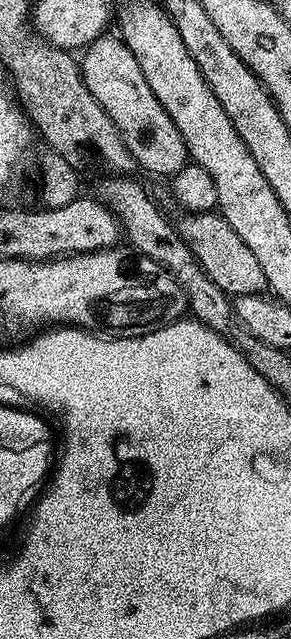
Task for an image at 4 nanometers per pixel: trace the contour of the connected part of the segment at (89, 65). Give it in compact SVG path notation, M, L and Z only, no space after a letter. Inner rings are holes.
M108 37L94 39L83 51L84 58L79 59L80 75L84 77L86 88L90 96L102 104L106 116L110 116L137 167L152 174L174 176L190 162L182 132L178 132L166 108L158 104L158 96L150 92L150 84L146 84L146 76L142 76L142 68L138 68L134 52L130 52L123 38Z

